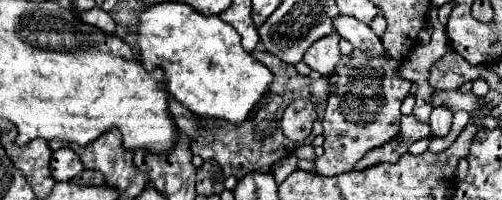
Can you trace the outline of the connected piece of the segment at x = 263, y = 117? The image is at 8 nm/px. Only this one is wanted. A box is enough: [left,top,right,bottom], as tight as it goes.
[190,50,330,180]

